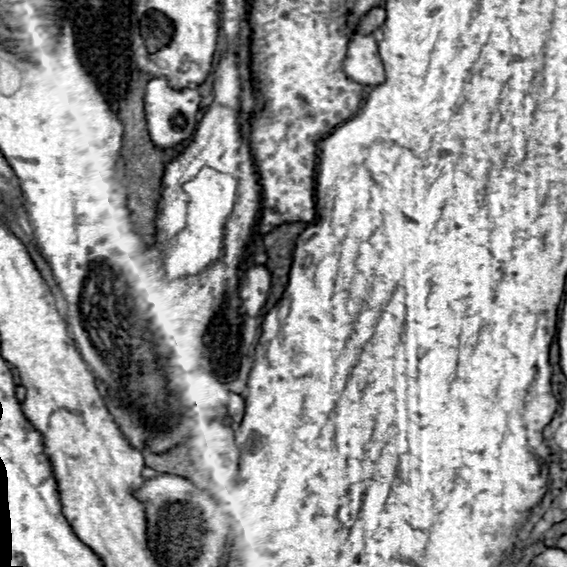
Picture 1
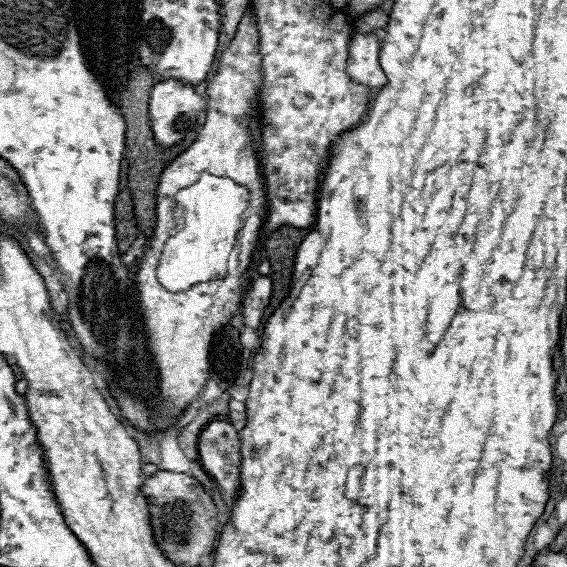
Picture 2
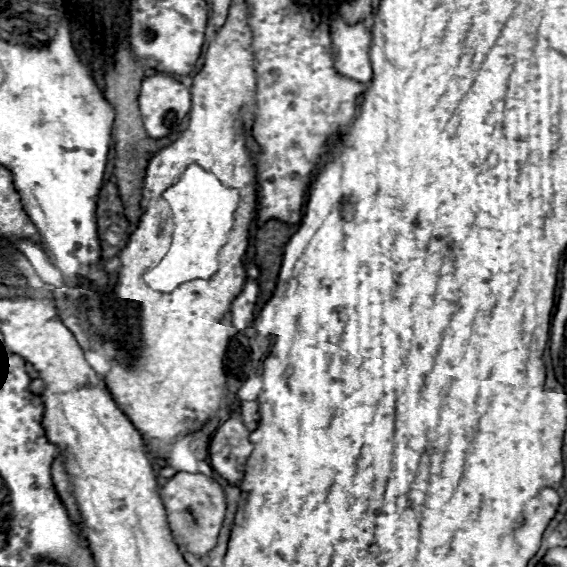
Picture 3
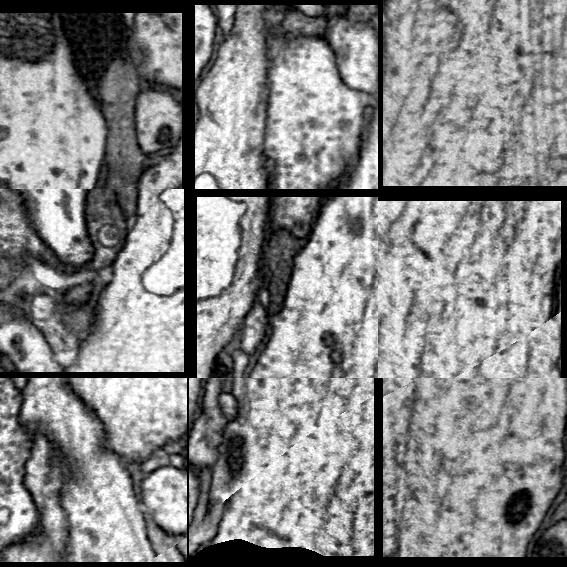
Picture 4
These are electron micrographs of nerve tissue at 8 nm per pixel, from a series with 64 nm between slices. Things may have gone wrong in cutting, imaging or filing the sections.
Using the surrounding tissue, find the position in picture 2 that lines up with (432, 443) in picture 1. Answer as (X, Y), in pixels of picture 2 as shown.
(434, 450)

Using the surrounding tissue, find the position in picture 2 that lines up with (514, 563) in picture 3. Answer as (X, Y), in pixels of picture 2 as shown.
(502, 561)

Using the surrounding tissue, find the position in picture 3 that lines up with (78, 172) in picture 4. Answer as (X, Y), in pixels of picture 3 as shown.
(84, 152)

